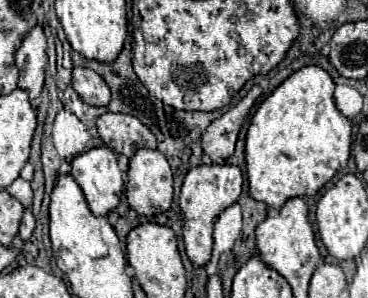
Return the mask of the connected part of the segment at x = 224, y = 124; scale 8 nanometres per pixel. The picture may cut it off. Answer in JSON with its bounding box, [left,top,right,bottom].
[202,86,262,162]

